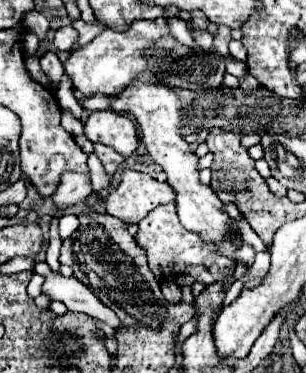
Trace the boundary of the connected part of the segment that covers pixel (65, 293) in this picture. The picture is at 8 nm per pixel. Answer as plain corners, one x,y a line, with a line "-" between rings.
36,263
34,267
40,275
46,277
42,291
50,297
50,299
58,299
62,301
70,311
80,311
86,313
94,319
104,321
106,325
114,327
114,329
122,329
124,323
118,319
118,315
108,309
92,291
86,289
84,283
80,283
76,277
64,279
60,273
52,273
48,263

